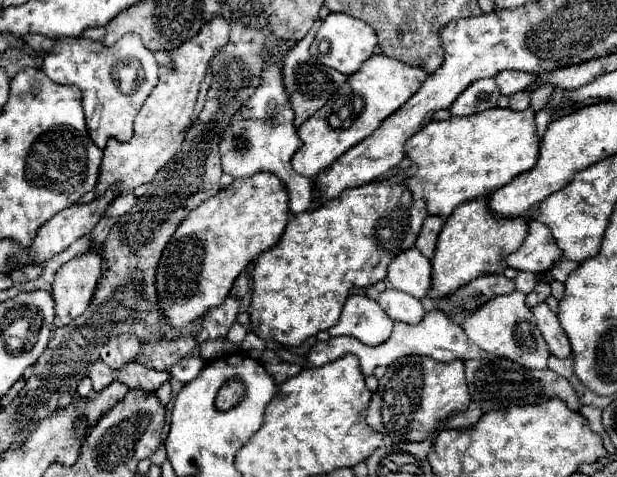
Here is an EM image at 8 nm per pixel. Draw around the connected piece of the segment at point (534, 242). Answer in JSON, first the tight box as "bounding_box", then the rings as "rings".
{"bounding_box":[506,217,562,273],"rings":[[[530,217],[524,243],[518,247],[518,251],[506,257],[506,263],[516,271],[542,273],[548,271],[558,259],[562,259],[562,249],[554,243],[550,229],[544,223]]]}

